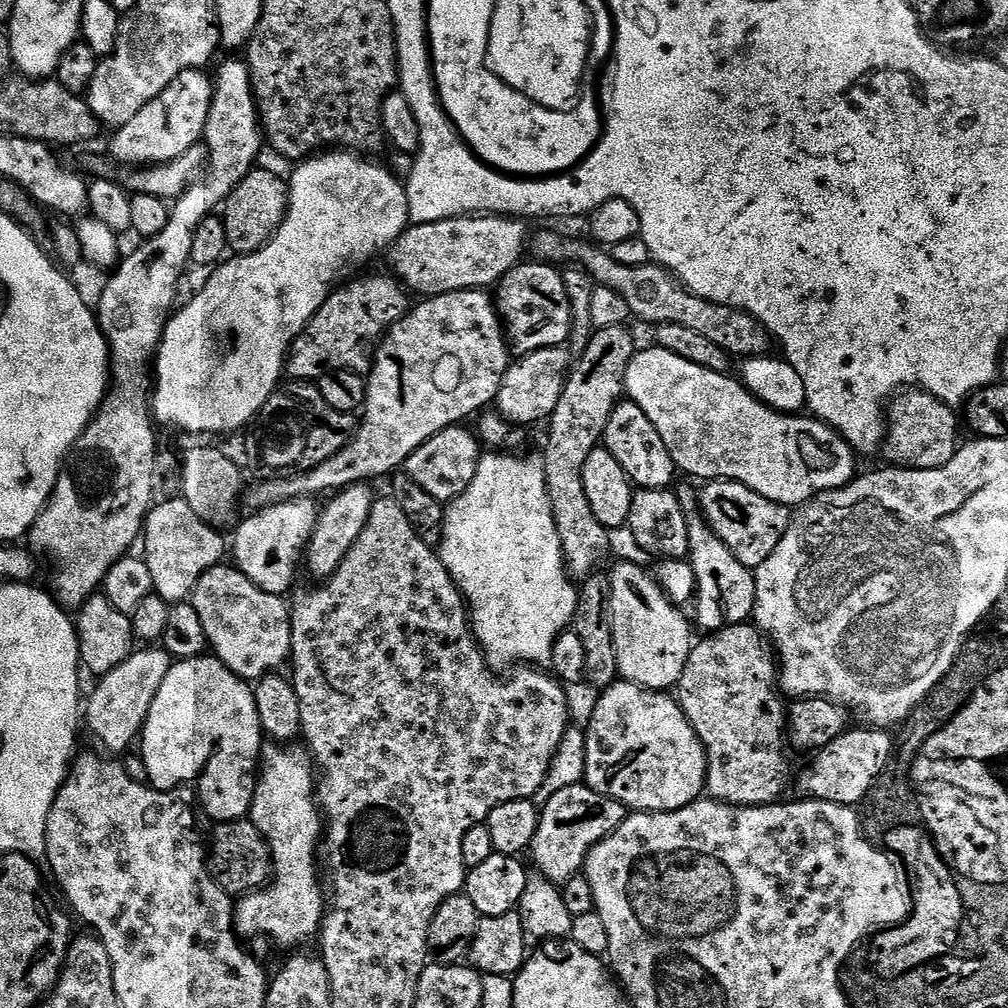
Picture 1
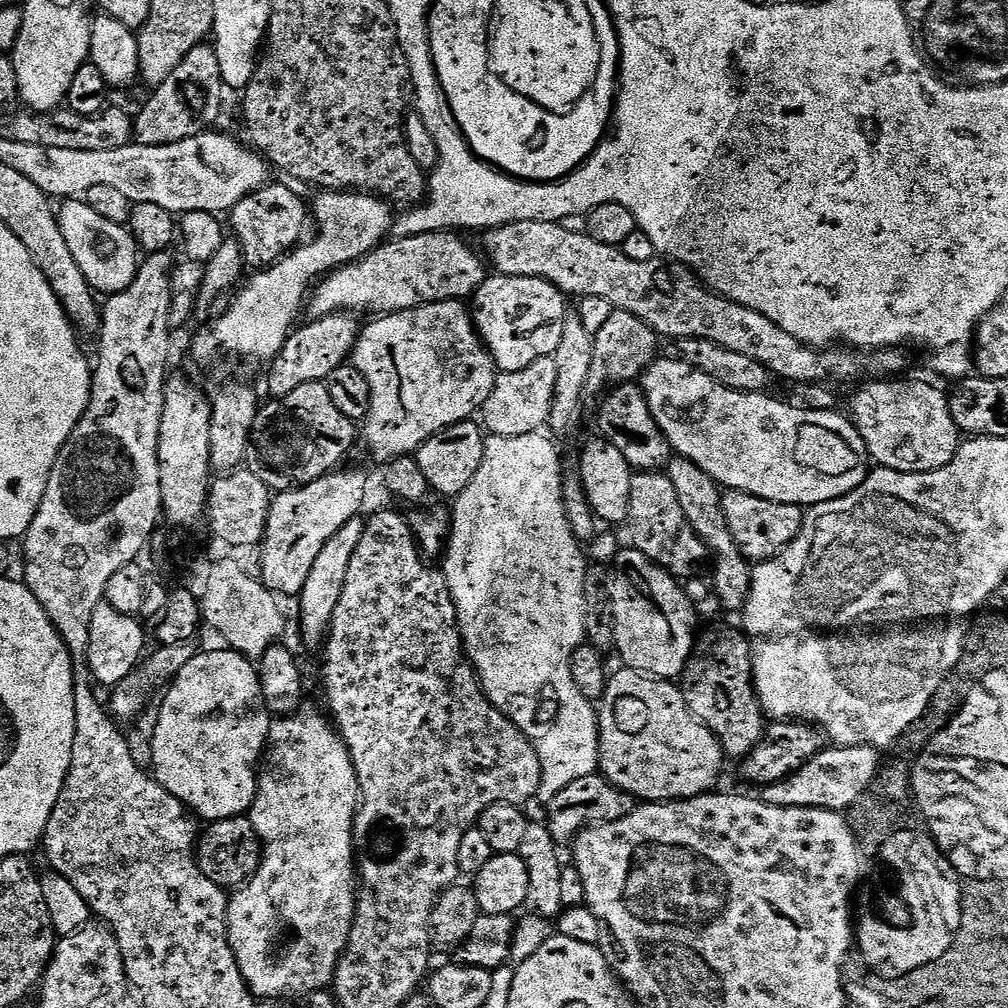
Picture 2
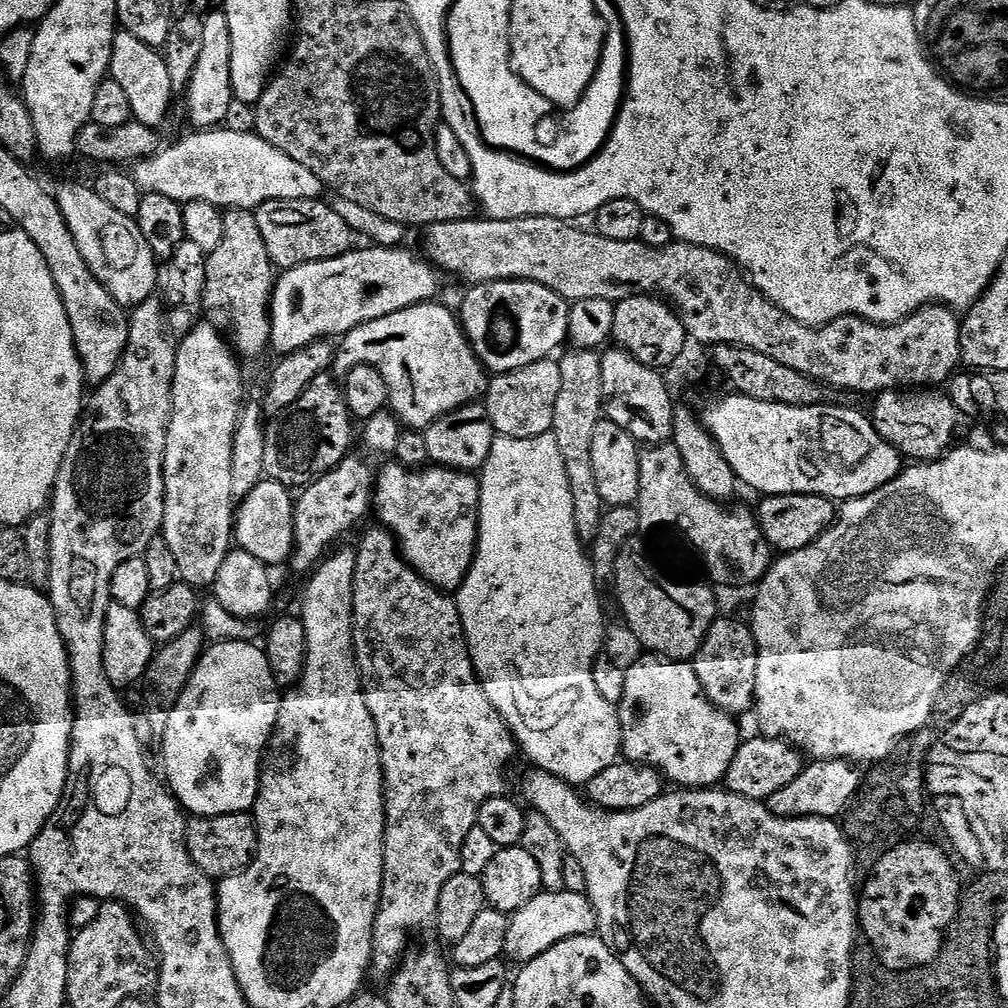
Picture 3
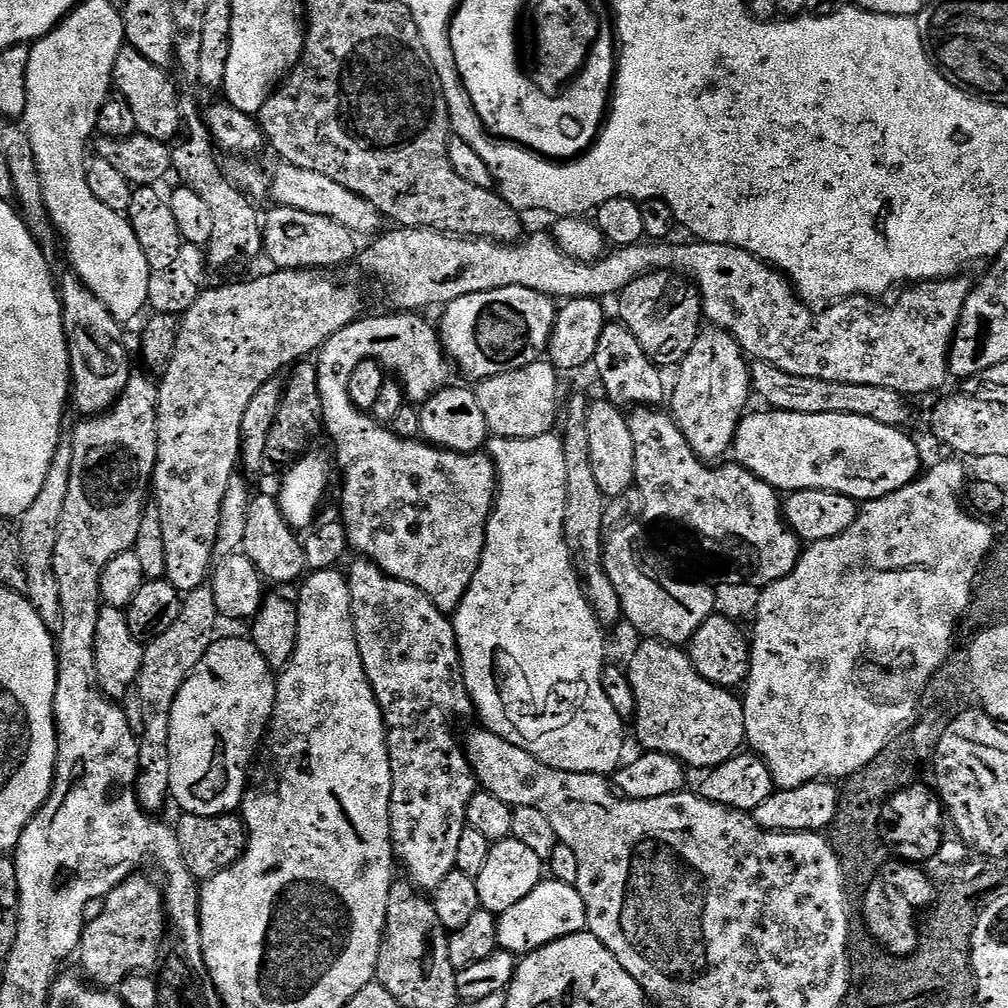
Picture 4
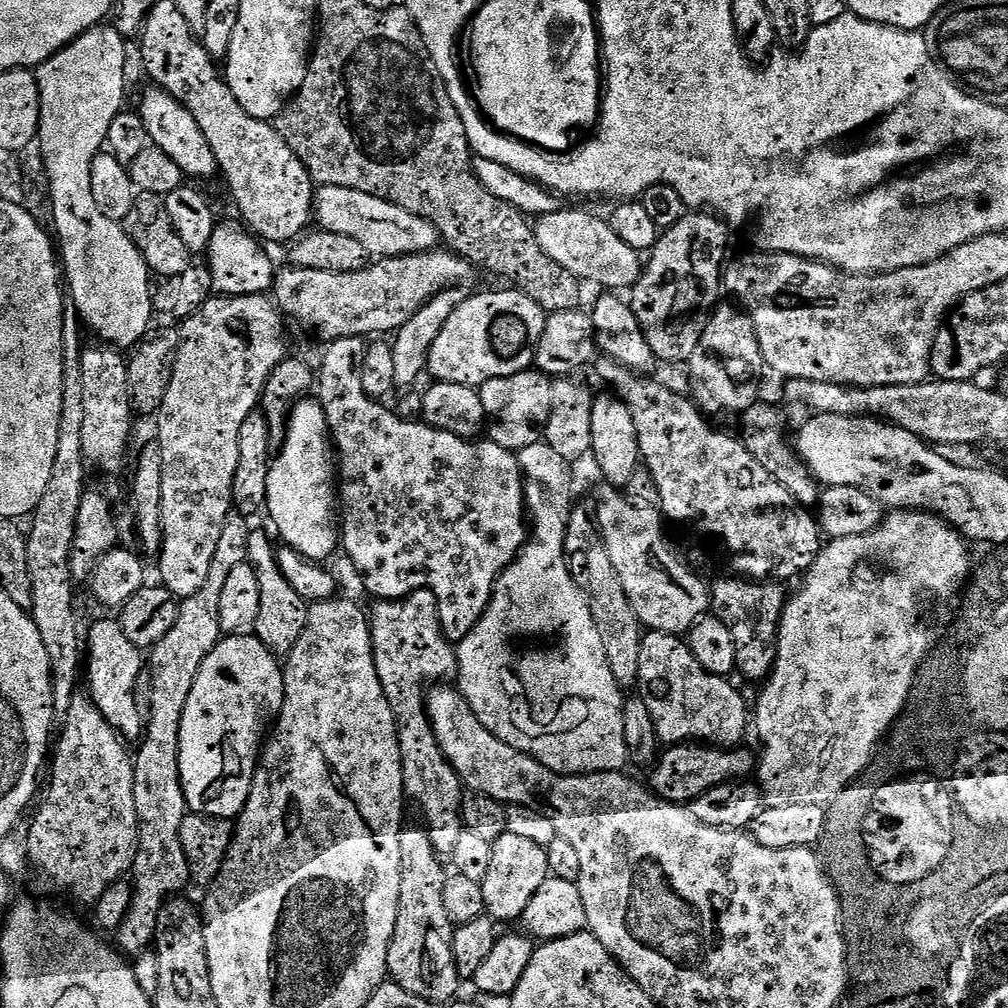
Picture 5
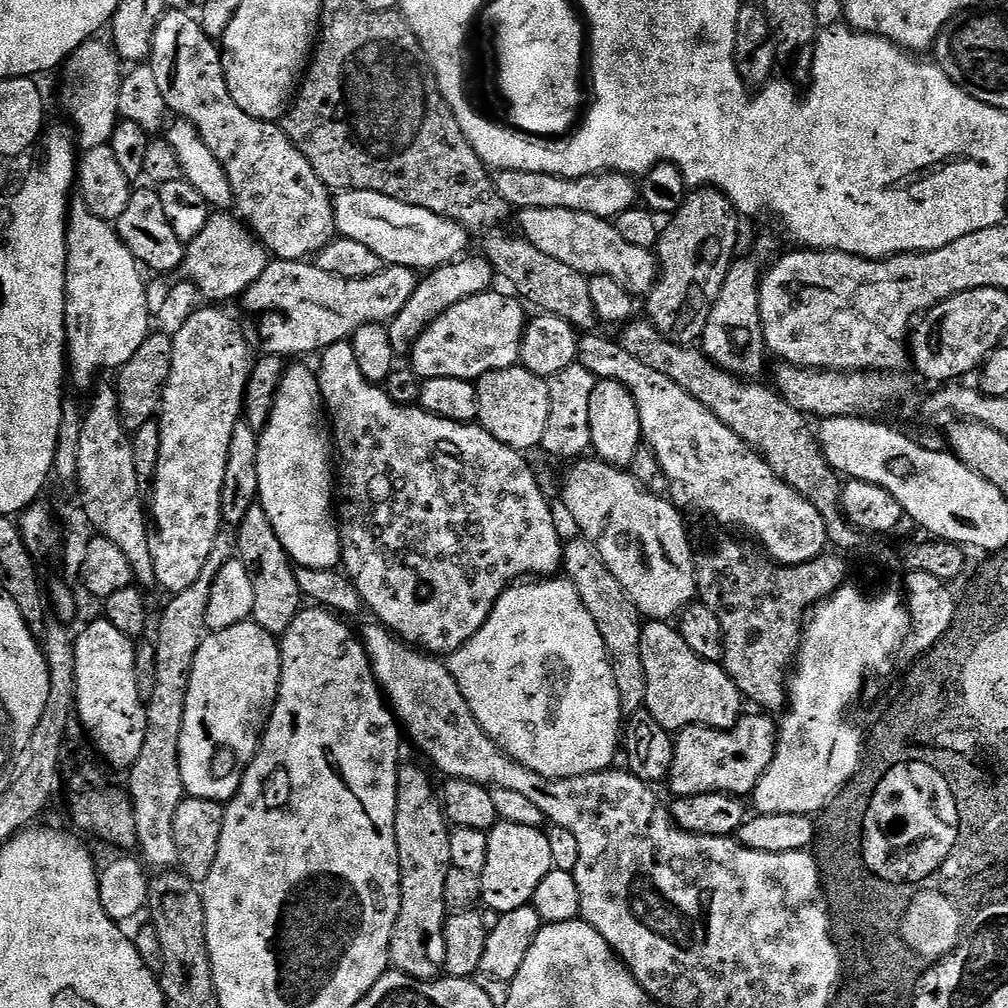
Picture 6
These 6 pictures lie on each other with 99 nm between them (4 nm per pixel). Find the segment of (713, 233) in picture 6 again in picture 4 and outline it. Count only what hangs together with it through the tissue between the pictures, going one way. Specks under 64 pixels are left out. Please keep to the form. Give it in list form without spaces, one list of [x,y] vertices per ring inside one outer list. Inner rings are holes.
[[[672,270],[648,272],[642,278],[630,282],[630,286],[619,293],[619,300],[619,323],[626,325],[630,334],[638,338],[638,346],[642,346],[653,364],[676,366],[686,358],[686,354],[690,354],[690,346],[694,346],[702,331],[700,289],[695,283]]]

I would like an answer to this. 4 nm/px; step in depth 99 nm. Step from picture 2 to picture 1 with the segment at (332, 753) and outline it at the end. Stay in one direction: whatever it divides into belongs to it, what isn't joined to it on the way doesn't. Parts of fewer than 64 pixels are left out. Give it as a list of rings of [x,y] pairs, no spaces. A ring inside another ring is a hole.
[[[272,746],[276,748],[265,747],[262,752],[262,763],[258,768],[256,776],[256,793],[252,795],[252,810],[250,813],[250,822],[264,836],[264,841],[268,843],[268,849],[272,851],[272,862],[274,865],[274,879],[263,890],[257,890],[241,899],[234,908],[234,927],[241,937],[247,936],[269,936],[276,944],[281,944],[284,948],[294,948],[296,950],[299,944],[308,944],[317,939],[320,935],[320,926],[324,922],[326,911],[326,888],[320,885],[320,872],[316,869],[316,851],[321,851],[322,837],[326,832],[326,824],[322,819],[322,809],[318,803],[318,776],[314,771],[314,761],[303,747],[292,748],[296,746]]]

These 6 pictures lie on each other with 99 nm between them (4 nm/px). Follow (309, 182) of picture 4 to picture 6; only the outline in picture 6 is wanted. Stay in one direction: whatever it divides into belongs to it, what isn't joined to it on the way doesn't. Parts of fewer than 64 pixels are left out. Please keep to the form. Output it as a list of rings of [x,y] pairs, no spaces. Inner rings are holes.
[[[344,190],[335,197],[334,207],[339,235],[362,242],[362,246],[374,250],[380,261],[388,266],[431,270],[442,264],[451,264],[469,251],[470,233],[463,224],[434,214],[422,206],[398,202],[386,194],[370,190]]]

